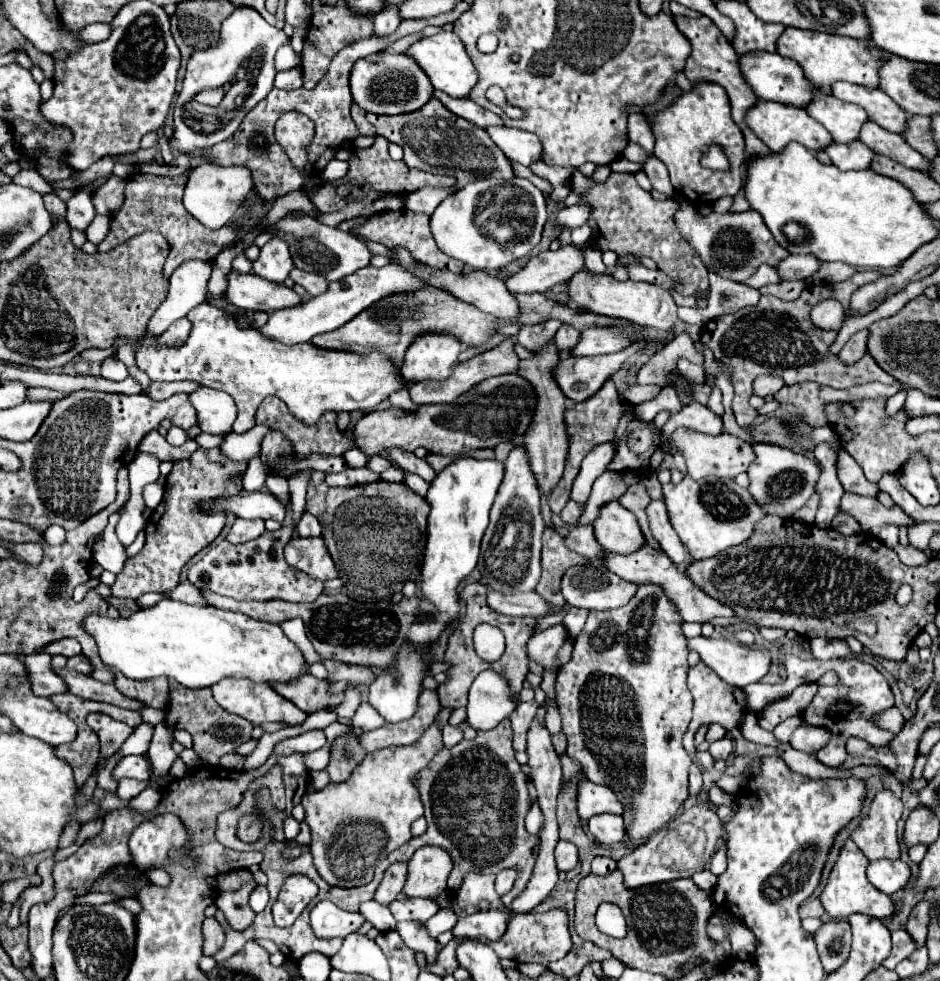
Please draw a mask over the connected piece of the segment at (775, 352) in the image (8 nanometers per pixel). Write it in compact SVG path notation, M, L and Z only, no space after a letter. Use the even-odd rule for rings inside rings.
M856 272L854 276L834 284L832 288L824 284L806 286L800 298L794 302L784 302L774 296L760 296L756 306L748 306L734 314L714 318L704 326L700 338L702 346L710 348L714 358L730 368L734 384L734 416L738 418L740 426L750 426L756 418L756 410L748 404L748 400L752 396L752 382L760 374L780 376L788 386L800 382L818 382L832 388L850 388L856 384L876 380L884 384L894 382L894 378L886 374L882 368L878 368L874 358L868 354L862 360L858 360L858 364L844 366L840 360L836 360L836 356L828 354L828 348L836 338L836 332L816 328L810 320L812 306L826 298L836 298L838 302L842 302L846 316L850 316L849 304L852 292L868 282L878 280L878 276L880 272Z

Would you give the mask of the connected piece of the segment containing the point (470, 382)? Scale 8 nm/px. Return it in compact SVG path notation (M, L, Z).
M506 338L502 344L498 344L496 348L484 352L484 354L478 354L466 362L456 362L454 368L452 368L452 374L446 378L446 380L422 380L418 384L414 384L408 392L410 392L410 398L412 402L416 404L448 404L452 400L456 400L458 396L466 394L474 384L482 382L484 378L490 378L490 376L500 376L500 374L510 374L510 372L516 372L518 368L518 356L514 352L514 342L510 338Z

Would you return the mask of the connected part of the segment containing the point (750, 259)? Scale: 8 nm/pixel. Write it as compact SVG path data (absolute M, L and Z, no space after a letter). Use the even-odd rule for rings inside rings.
M678 200L678 204L680 204L680 210L676 212L676 224L682 236L686 236L690 246L702 256L708 268L714 268L716 274L728 280L742 282L750 278L760 264L774 266L778 264L778 260L784 260L788 256L788 252L774 240L774 236L770 236L770 230L766 228L762 216L754 210L740 212L740 214L712 212L710 216L702 218L696 214L694 206L688 204L686 200Z

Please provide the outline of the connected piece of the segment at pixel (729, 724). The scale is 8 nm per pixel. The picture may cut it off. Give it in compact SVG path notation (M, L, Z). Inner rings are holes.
M698 662L696 666L690 666L690 668L688 668L688 688L690 688L692 696L694 696L694 716L692 716L692 722L690 722L688 730L686 730L686 734L684 734L682 744L684 744L686 752L690 754L692 762L703 771L702 766L695 759L696 748L692 746L696 730L698 730L702 724L712 724L712 722L722 724L726 730L738 728L740 722L742 722L742 718L744 718L746 712L748 712L748 702L746 702L746 694L744 694L742 690L738 690L738 688L726 684L724 680L720 680L720 678L716 676L716 672L714 672L712 668L708 668L704 662Z

